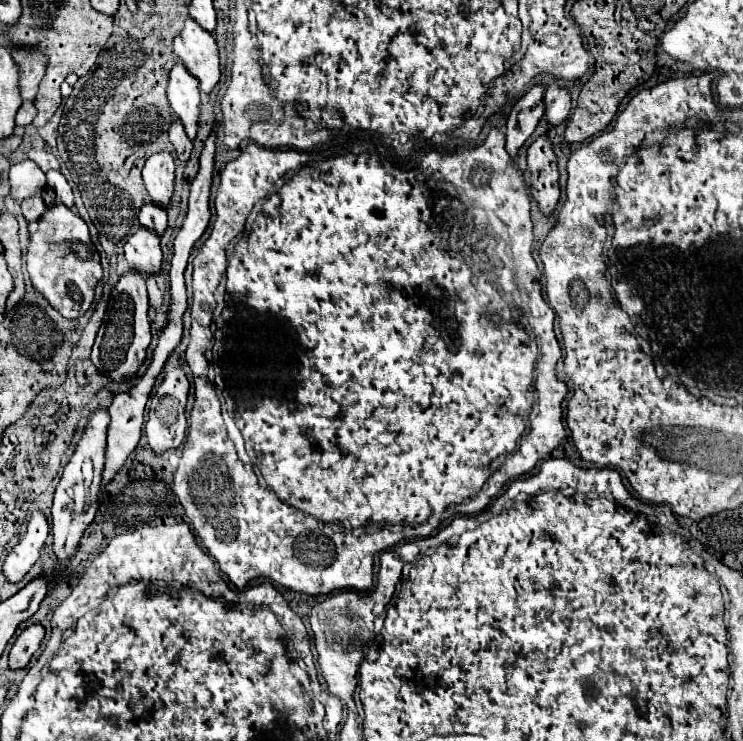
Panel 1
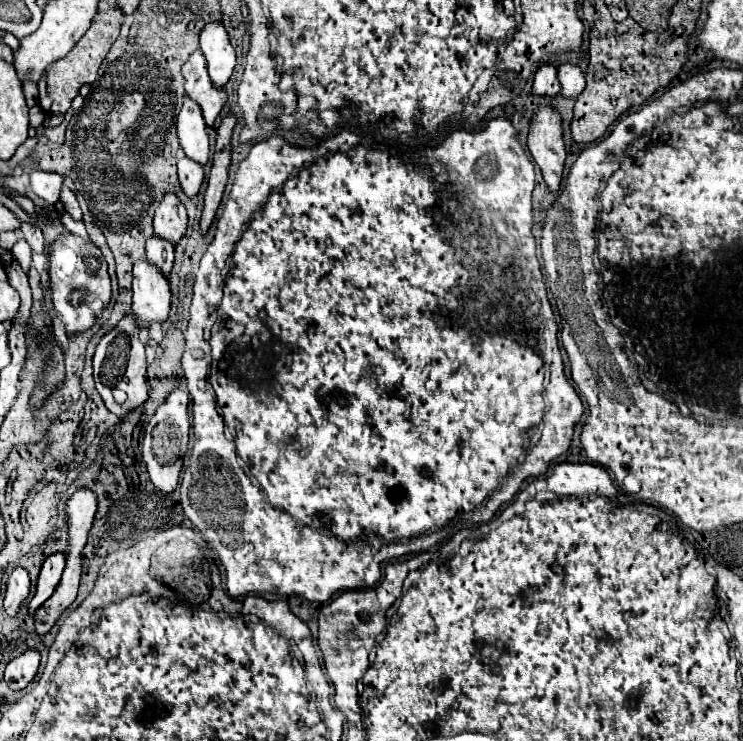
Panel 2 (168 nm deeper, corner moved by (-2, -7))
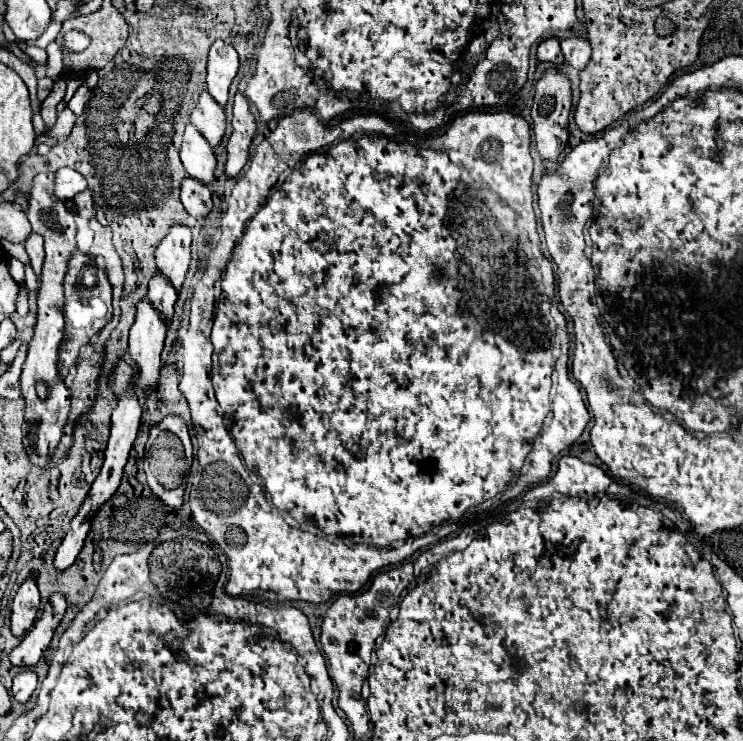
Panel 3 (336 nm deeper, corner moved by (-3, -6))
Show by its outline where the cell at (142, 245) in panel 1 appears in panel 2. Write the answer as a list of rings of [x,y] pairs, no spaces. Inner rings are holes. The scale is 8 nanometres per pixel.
[[[137,259],[133,265],[133,315],[141,327],[153,321],[165,321],[169,315],[171,291],[159,267],[147,259]]]

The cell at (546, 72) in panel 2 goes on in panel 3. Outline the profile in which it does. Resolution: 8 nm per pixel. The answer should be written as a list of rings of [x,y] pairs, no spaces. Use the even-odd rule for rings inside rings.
[[[548,38],[538,46],[538,60],[540,62],[550,62],[554,66],[562,66],[562,50],[558,38]]]

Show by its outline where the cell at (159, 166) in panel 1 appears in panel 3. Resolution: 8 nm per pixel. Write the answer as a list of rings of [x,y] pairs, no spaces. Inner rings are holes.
[[[172,226],[170,234],[156,248],[158,272],[174,286],[180,294],[188,266],[190,266],[190,230],[186,226]]]

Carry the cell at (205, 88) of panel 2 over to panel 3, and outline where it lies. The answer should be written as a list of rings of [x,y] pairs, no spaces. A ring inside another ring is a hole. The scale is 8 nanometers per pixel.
[[[208,90],[198,100],[198,106],[190,114],[190,124],[206,138],[206,142],[216,148],[226,132],[226,116],[220,106],[216,106],[216,100],[210,98]]]

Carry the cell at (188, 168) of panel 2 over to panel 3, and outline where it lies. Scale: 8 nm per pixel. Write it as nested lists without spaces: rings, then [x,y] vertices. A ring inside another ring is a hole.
[[[186,178],[182,182],[182,204],[190,216],[206,218],[208,212],[212,210],[212,196],[210,196],[208,186]]]

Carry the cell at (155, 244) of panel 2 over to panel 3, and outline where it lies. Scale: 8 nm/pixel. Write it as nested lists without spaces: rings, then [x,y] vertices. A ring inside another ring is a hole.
[[[156,274],[148,286],[148,294],[146,294],[148,302],[154,306],[154,310],[158,310],[162,314],[162,318],[170,324],[174,318],[174,302],[176,302],[176,292],[172,290],[172,286],[168,286],[168,282],[164,282],[164,278],[160,278],[160,274]]]

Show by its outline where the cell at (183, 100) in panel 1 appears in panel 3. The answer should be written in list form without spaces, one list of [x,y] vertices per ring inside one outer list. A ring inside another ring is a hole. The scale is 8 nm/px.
[[[188,124],[184,132],[184,142],[180,148],[180,160],[186,168],[186,176],[194,178],[202,184],[210,184],[214,180],[216,170],[216,156],[208,142],[196,134],[196,130]]]

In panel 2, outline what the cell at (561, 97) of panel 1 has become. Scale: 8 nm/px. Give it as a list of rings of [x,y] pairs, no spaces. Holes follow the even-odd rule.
[[[563,63],[559,67],[559,85],[563,99],[577,99],[585,87],[585,73],[577,65]]]

